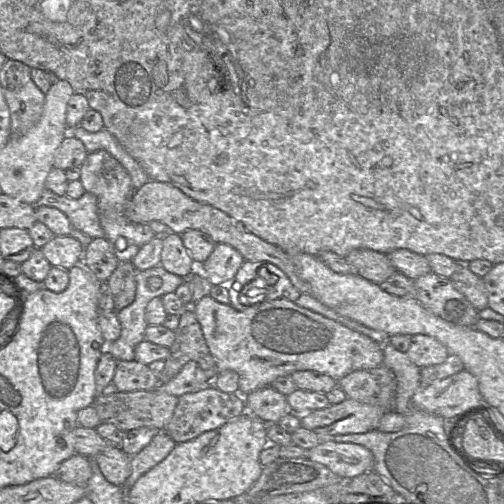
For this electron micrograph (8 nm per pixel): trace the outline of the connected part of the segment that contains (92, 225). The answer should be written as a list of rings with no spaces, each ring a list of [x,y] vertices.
[[[45,188],[37,205],[54,207],[63,212],[73,227],[70,236],[78,240],[84,248],[92,239],[105,238],[99,221],[97,198],[89,192],[78,199],[72,199]]]

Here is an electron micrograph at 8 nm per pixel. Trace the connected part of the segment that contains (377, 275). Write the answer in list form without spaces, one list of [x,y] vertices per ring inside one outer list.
[[[356,249],[345,257],[361,277],[381,285],[397,271],[385,253],[369,249]]]

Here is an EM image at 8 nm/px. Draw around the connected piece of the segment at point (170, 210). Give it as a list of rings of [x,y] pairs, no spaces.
[[[148,181],[135,193],[126,209],[126,217],[132,223],[148,224],[161,222],[173,233],[183,234],[188,230],[199,230],[208,234],[216,244],[227,244],[236,249],[246,261],[267,261],[278,266],[289,277],[293,285],[302,294],[312,294],[310,284],[305,281],[296,267],[293,258],[279,246],[266,242],[247,231],[240,223],[223,211],[208,204],[197,202],[178,188],[157,181]]]

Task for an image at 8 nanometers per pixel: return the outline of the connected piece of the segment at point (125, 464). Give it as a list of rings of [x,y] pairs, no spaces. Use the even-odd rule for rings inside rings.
[[[108,445],[94,460],[108,482],[122,487],[131,474],[131,457],[121,447]]]

